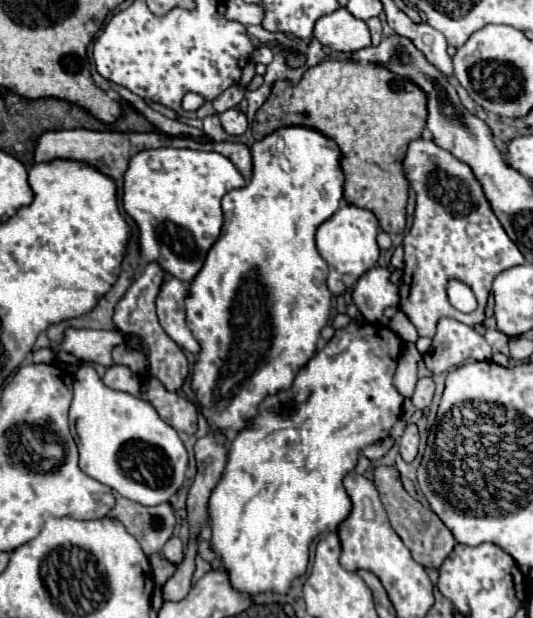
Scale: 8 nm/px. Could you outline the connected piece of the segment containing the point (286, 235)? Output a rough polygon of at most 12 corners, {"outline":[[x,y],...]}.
{"outline":[[254,142],[190,282],[192,390],[222,434],[290,388],[329,322],[318,226],[342,150]]}

